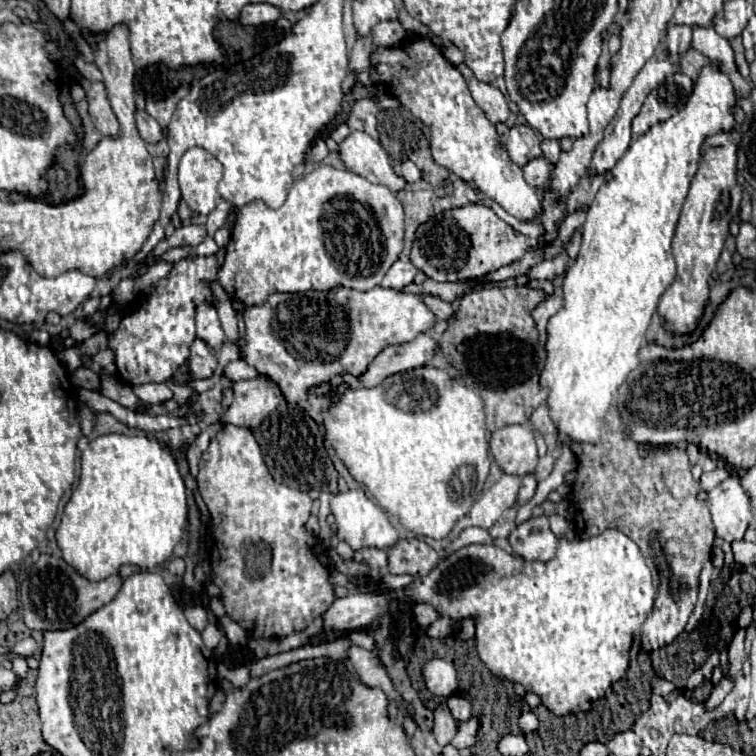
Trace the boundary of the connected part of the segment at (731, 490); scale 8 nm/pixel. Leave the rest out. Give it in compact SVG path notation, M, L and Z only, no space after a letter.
M729 475L715 489L709 491L709 511L713 517L715 533L725 541L733 543L743 539L753 513L749 505L749 495L743 489L737 475Z

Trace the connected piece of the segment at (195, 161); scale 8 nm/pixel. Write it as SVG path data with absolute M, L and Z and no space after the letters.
M191 147L179 159L181 199L199 215L209 215L221 195L217 185L223 177L223 165L205 149Z

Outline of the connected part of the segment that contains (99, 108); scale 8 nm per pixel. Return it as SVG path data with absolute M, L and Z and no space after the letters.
M103 83L89 85L87 101L89 101L91 121L95 123L95 127L99 129L99 133L107 135L107 137L117 137L119 135L119 121L117 121L113 109L109 105L105 85Z

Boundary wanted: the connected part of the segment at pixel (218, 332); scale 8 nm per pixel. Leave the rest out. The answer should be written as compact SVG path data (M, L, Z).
M203 301L195 309L195 325L197 325L197 337L203 339L211 349L219 351L225 343L225 333L221 329L217 309L213 303Z

